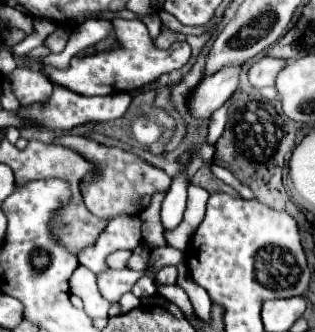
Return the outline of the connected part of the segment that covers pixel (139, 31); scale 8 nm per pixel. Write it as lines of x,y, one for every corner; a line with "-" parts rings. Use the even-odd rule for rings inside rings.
115,18
112,21
119,47
113,51
101,51
87,57
73,57
67,69
55,69
43,65
43,73
53,85
65,87
77,95
111,95
111,93
133,93
157,81
163,73
181,69
191,59
191,47
185,41
173,43
167,51
161,51
153,45
145,23
139,19
126,20

